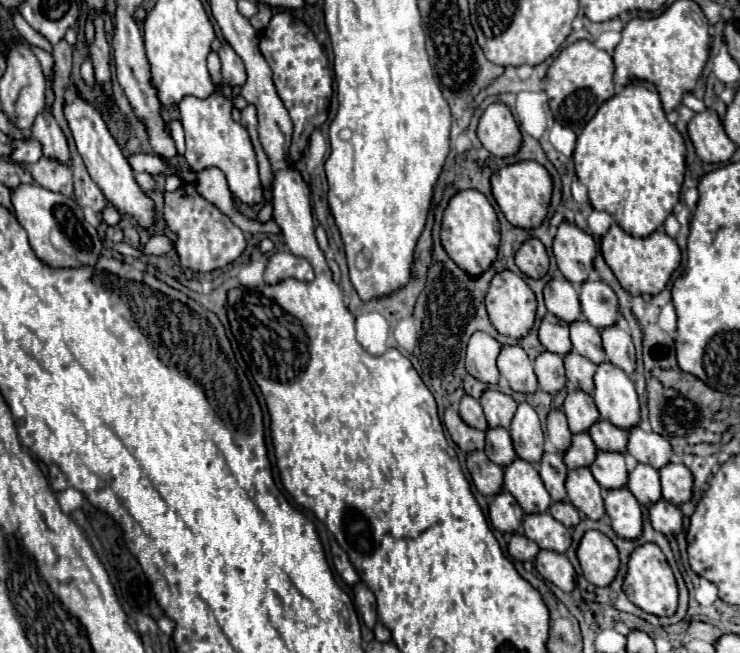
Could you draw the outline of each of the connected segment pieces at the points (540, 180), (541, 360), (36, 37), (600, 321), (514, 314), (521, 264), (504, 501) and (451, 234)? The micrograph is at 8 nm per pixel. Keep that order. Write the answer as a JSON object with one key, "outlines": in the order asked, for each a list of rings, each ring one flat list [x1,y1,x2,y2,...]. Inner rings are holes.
{"outlines":[[[520,161,514,165,506,165,492,175,492,193,500,211,514,227,536,229,548,215,548,207,552,201,552,177,540,163]],[[544,351,534,361,534,371,538,377,540,389,544,389,546,393,558,393,564,389,566,375,564,375,564,359,560,355]],[[14,11,14,25,16,25,16,29,20,31,20,35,22,35,30,45,36,45,36,47,40,47,40,49,52,53,50,41,44,39,44,37,40,37,40,33,36,33,36,31,24,21,24,17,22,17,18,11]],[[604,281,582,283,580,303,582,303,584,319,598,329,606,329,608,325,614,325,620,315,618,297]],[[512,271,498,273,486,295,486,309,494,329,506,337,522,339,536,321,536,297,526,281]],[[530,239,530,241,526,241,518,249,518,253,516,253,516,265,518,265,518,269,526,277,540,279,540,277,544,277,548,273,550,259,548,259,548,253,546,253,544,245,538,239]],[[502,491,490,503,490,521,502,533,516,533,520,529,520,521,524,519,524,511,516,505,516,499]],[[474,189,456,193,448,203,448,209,444,211,440,239,446,253,452,257,452,261,456,261,456,265,460,265,460,269,470,275,484,273,484,269,488,269,496,261,500,245,500,223,490,201]]]}

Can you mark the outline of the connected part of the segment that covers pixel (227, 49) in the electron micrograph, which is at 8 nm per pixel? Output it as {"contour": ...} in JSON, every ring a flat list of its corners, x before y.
{"contour":[[228,43,222,45,218,55,222,59,222,85,242,87,246,81,246,69,240,57,234,53,234,49]]}

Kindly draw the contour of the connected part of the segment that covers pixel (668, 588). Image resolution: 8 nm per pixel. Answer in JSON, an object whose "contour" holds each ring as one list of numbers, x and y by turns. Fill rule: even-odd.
{"contour":[[646,543,646,545,640,545,634,549,634,553,630,555,630,561,628,561,628,575,624,579,624,593,628,595,628,599,636,607,640,607,646,613,652,613,658,617,672,617,676,613,678,585,676,585,672,569,670,569,670,565,658,545]]}

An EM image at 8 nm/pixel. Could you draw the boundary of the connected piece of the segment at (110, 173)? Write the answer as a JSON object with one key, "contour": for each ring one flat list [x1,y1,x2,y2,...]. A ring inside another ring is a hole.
{"contour":[[76,97,72,103,66,103,66,119,68,119,68,125,72,129,72,135,74,135,74,141,76,141,76,147,86,163,86,169,92,177,92,181,100,187,100,191,104,193,104,197,120,211,120,213,126,213,130,217,136,219,136,223,140,227,152,227,154,225,154,219,156,219,156,205,154,201,140,189,140,185,136,183,134,179,134,171,132,167,128,165,128,159,122,155,120,147,116,145,114,137,110,135,108,127,104,125,104,117,88,103,84,101,82,97]]}

